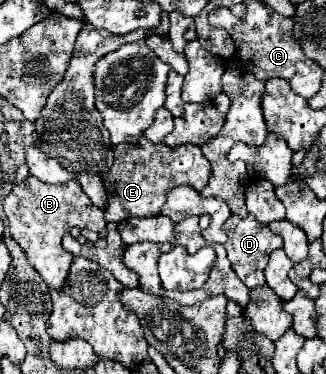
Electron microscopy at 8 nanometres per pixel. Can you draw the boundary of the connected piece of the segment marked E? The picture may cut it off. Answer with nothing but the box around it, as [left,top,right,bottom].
[102,136,210,222]

